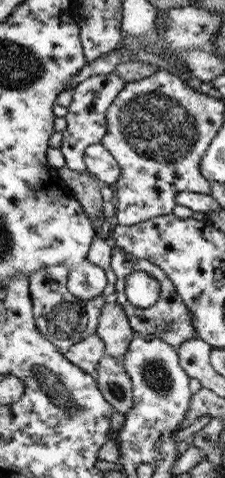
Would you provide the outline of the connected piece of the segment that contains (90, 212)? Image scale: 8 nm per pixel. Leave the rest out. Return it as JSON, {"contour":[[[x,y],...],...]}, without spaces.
{"contour":[[[66,166],[57,169],[56,172],[59,175],[58,178],[64,180],[74,190],[76,200],[83,206],[84,212],[90,217],[94,228],[99,231],[96,220],[101,215],[104,216],[103,200],[102,195],[100,195],[100,189],[103,187],[101,180],[87,170],[76,172]]]}

